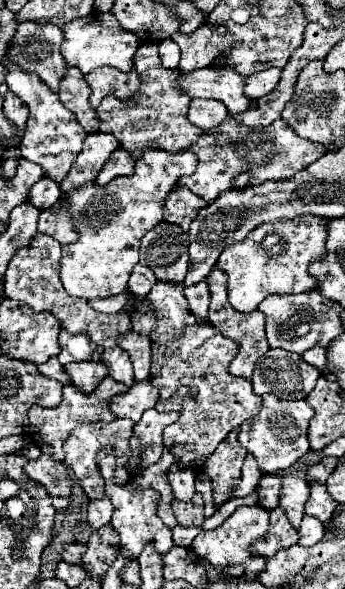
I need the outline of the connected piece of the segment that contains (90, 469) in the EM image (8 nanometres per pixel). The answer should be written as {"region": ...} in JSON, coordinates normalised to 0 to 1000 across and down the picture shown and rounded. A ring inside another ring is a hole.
{"region":[[[328,711],[322,718],[304,718],[304,715],[264,715],[264,718],[241,718],[229,722],[206,742],[194,745],[188,752],[188,789],[217,803],[229,823],[241,827],[241,834],[258,840],[258,844],[299,844],[299,813],[293,813],[293,803],[287,803],[287,793],[281,793],[281,783],[275,783],[275,769],[281,762],[293,759],[328,759],[333,769],[345,769],[345,817],[368,817],[368,800],[362,800],[362,786],[368,786],[368,776],[380,772],[374,769],[374,742],[380,742],[380,728],[386,728],[386,715],[368,715],[368,711]]]}

